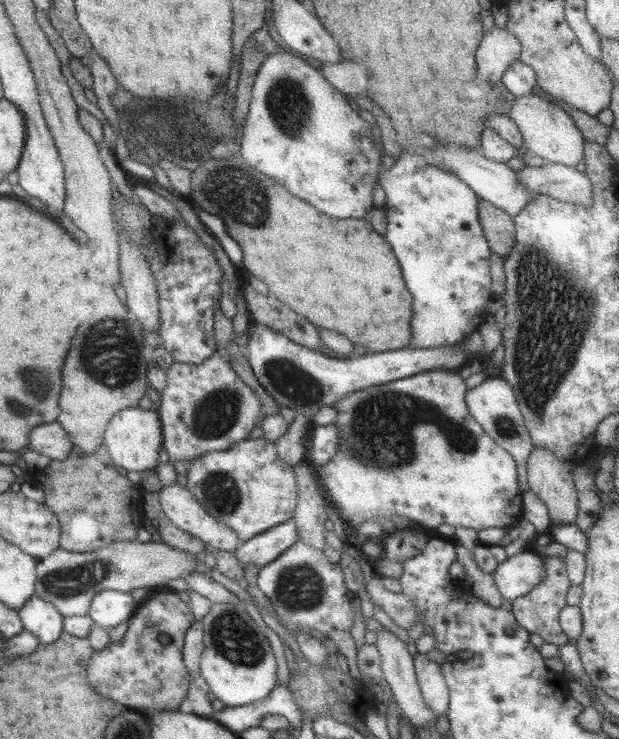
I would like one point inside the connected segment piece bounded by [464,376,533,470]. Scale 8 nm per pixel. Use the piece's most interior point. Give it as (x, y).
(492, 404)

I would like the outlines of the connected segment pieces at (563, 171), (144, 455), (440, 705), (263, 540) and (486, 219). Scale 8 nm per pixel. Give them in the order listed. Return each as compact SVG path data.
M544 163L540 167L525 167L516 176L533 194L545 194L572 206L591 207L593 189L584 172L557 163Z
M141 407L124 408L116 412L107 423L102 442L114 465L121 466L125 471L142 473L150 470L157 463L157 454L162 448L161 422L158 412Z
M412 652L412 654L421 697L427 709L439 717L448 710L448 686L438 670L438 664L430 662L423 654L417 652Z
M291 518L241 542L232 553L241 570L245 566L261 568L267 562L275 560L283 550L287 550L295 541L297 541L297 530L295 530L293 518Z
M481 198L477 200L477 205L479 224L489 248L497 256L505 258L511 252L511 246L515 246L512 216Z

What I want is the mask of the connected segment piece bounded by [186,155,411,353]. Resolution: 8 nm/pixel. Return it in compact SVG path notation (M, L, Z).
M232 155L228 158L212 159L203 162L197 169L190 171L191 191L186 196L186 200L191 205L197 205L199 210L215 215L223 221L224 230L226 233L240 246L242 252L242 266L247 270L249 275L256 276L260 282L263 282L268 289L268 293L277 300L287 305L295 314L303 316L311 324L319 326L319 328L327 328L343 334L349 342L363 346L369 353L385 352L387 350L397 350L397 348L409 347L411 342L411 327L409 327L409 320L411 320L411 294L407 291L403 281L402 270L400 269L398 260L391 250L384 235L379 234L371 226L371 223L364 219L342 219L332 218L326 216L316 210L309 203L291 196L285 188L279 184L271 181L271 178L260 174L255 168L250 168L238 156Z

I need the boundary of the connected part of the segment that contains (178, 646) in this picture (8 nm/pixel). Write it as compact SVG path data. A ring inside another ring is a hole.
M157 593L153 598L145 598L136 607L128 620L128 628L120 642L110 641L103 649L94 651L86 667L87 682L100 696L121 704L128 710L151 712L155 710L178 710L187 697L189 675L182 662L185 631L193 623L193 614L176 593Z

